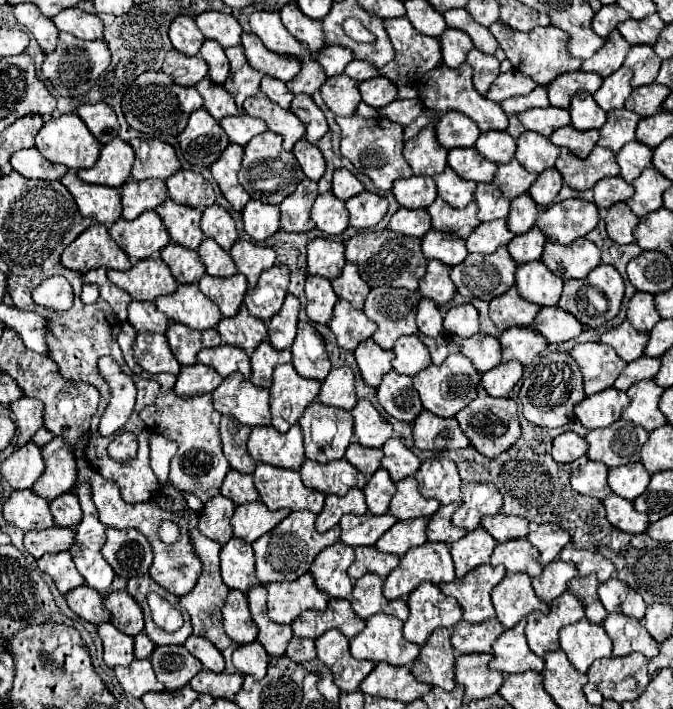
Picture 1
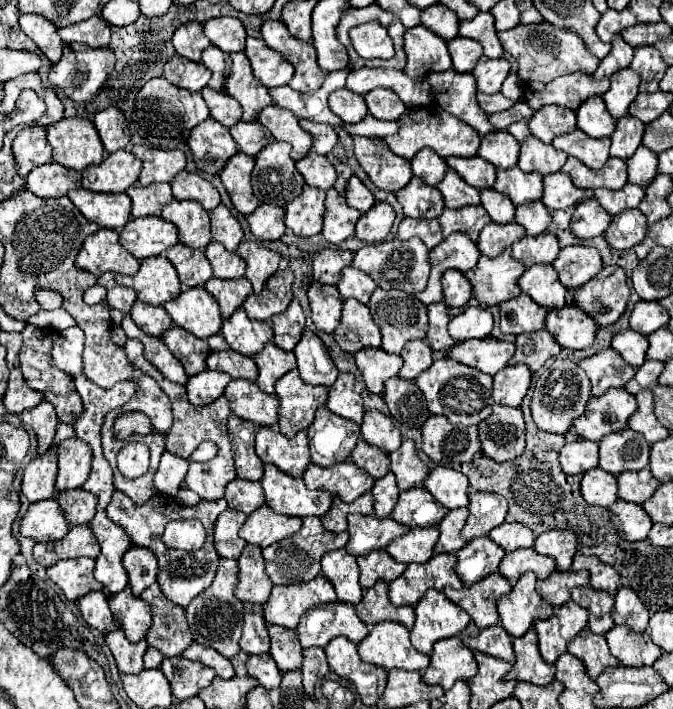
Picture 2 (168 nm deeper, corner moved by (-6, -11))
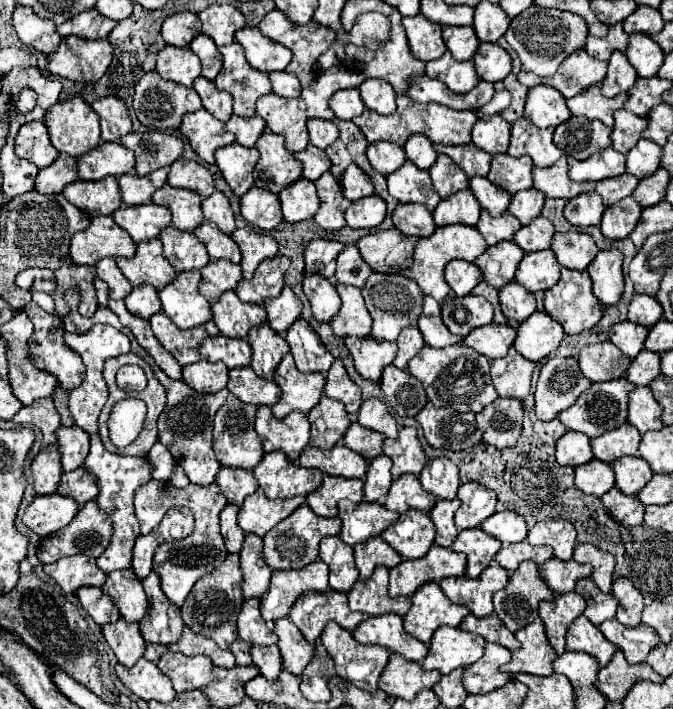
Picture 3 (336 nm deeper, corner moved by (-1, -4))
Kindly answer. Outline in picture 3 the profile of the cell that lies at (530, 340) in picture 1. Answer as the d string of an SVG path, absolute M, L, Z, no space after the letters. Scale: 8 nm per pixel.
M535 311L519 325L517 339L513 345L525 359L537 363L549 353L553 353L559 347L563 337L565 331L553 317Z

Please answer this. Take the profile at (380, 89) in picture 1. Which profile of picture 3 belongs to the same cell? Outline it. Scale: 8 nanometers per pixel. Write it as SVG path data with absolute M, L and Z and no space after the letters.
M365 79L359 85L359 91L369 109L373 109L381 115L395 113L395 91L391 89L391 85L387 85L387 81Z

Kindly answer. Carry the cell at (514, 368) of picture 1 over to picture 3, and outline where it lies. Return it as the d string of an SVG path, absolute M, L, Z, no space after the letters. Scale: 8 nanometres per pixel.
M511 347L505 357L495 359L491 363L491 379L493 379L491 383L497 389L499 397L525 399L531 389L533 369L535 363L527 361Z

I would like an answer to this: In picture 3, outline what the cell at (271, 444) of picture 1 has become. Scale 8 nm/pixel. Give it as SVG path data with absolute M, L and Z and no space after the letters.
M263 405L257 409L255 429L263 441L265 453L281 449L291 461L295 461L303 447L309 443L309 427L311 425L305 413L295 411L283 419L277 419L273 417L271 407Z

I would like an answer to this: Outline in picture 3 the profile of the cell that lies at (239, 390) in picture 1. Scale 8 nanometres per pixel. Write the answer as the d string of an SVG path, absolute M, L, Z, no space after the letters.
M237 367L231 369L229 373L229 383L227 389L235 393L243 403L253 403L253 405L273 405L279 399L281 389L275 385L275 381L263 379L255 375L251 367Z

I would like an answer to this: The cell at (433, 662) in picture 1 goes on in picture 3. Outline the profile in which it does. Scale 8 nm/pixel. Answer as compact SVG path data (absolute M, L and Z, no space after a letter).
M439 627L431 639L429 655L423 661L423 669L437 669L451 673L457 667L469 667L479 661L485 649L485 639L471 635L457 627Z

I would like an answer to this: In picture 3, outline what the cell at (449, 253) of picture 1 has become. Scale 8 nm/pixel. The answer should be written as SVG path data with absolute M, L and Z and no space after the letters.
M449 225L449 227L437 227L435 233L427 239L419 239L415 245L415 257L413 263L401 271L401 275L411 277L413 281L419 283L421 291L425 295L431 295L437 301L443 301L445 295L451 291L443 277L443 269L449 261L453 259L463 259L463 261L475 261L483 251L487 249L487 243L483 235L477 231L477 227L467 227L467 225Z

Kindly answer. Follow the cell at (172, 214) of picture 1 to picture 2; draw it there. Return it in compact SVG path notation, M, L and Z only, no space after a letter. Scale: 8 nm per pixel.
M174 200L168 208L162 208L162 218L172 222L178 228L180 244L186 244L194 250L204 250L210 242L210 216L196 202L178 202Z

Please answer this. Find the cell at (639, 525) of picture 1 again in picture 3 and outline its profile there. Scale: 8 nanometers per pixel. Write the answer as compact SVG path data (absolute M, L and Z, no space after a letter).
M613 487L611 491L607 491L601 497L607 513L619 521L625 527L635 527L643 523L643 511L645 505L635 497L635 495L625 495L621 493L617 487Z

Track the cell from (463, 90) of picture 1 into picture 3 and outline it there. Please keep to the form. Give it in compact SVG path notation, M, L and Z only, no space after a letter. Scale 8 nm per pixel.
M445 51L443 57L427 63L427 77L443 81L455 93L467 93L481 81L473 61L457 61L449 51Z

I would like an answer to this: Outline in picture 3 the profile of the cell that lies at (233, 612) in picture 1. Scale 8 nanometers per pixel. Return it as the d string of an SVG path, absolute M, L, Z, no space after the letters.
M245 599L237 619L239 637L251 645L273 645L277 635L273 633L273 623L267 623L259 613L259 599Z

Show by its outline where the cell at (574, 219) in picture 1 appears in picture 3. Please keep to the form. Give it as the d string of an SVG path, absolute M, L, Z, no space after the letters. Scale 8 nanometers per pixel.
M593 191L593 193L581 193L569 199L563 209L563 215L575 227L589 227L589 225L601 223L603 211L605 211L605 205L601 197Z

